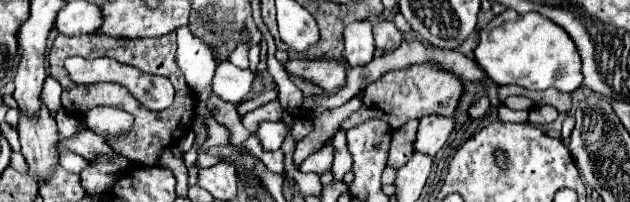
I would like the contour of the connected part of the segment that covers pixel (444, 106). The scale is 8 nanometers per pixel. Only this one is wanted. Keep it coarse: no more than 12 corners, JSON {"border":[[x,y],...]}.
{"border":[[430,64],[388,72],[362,92],[366,112],[392,130],[430,114],[452,116],[460,78]]}

